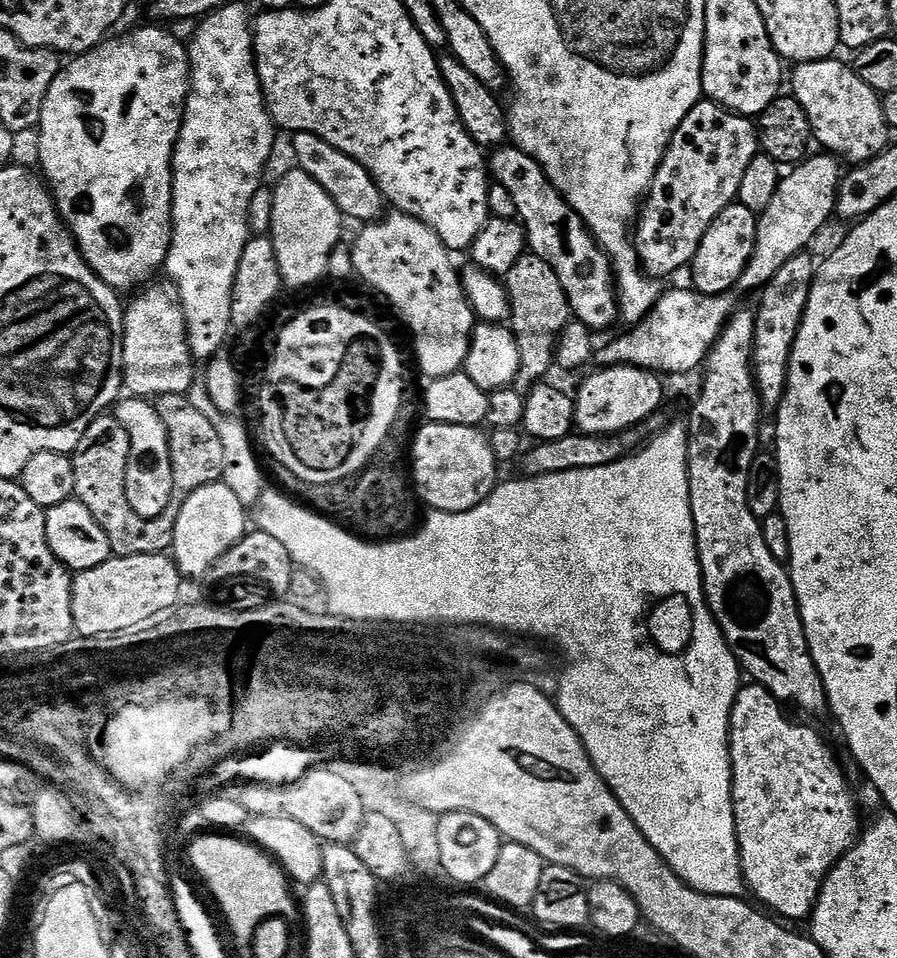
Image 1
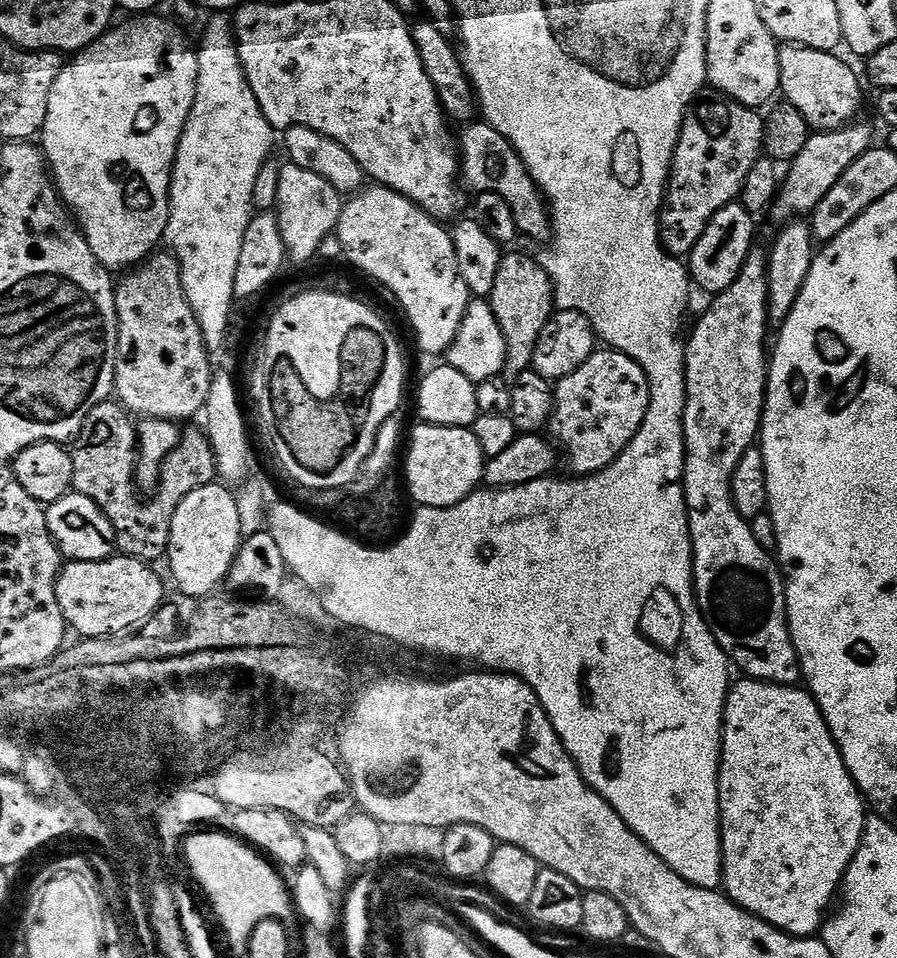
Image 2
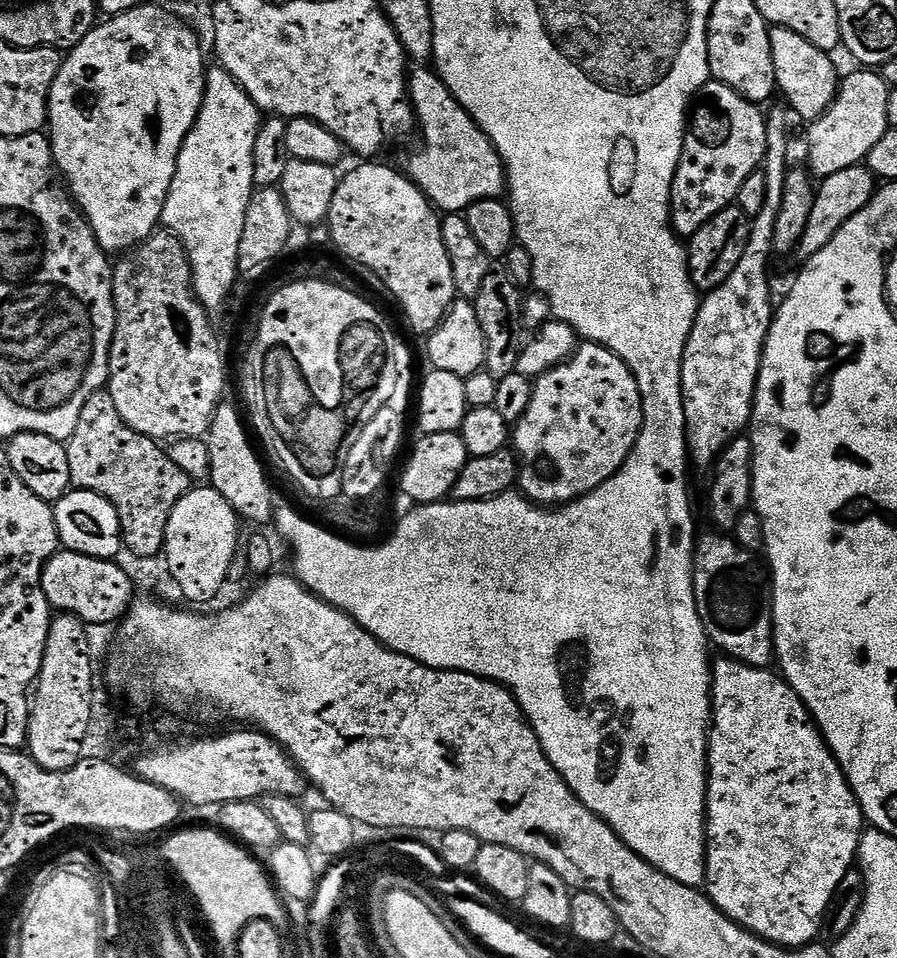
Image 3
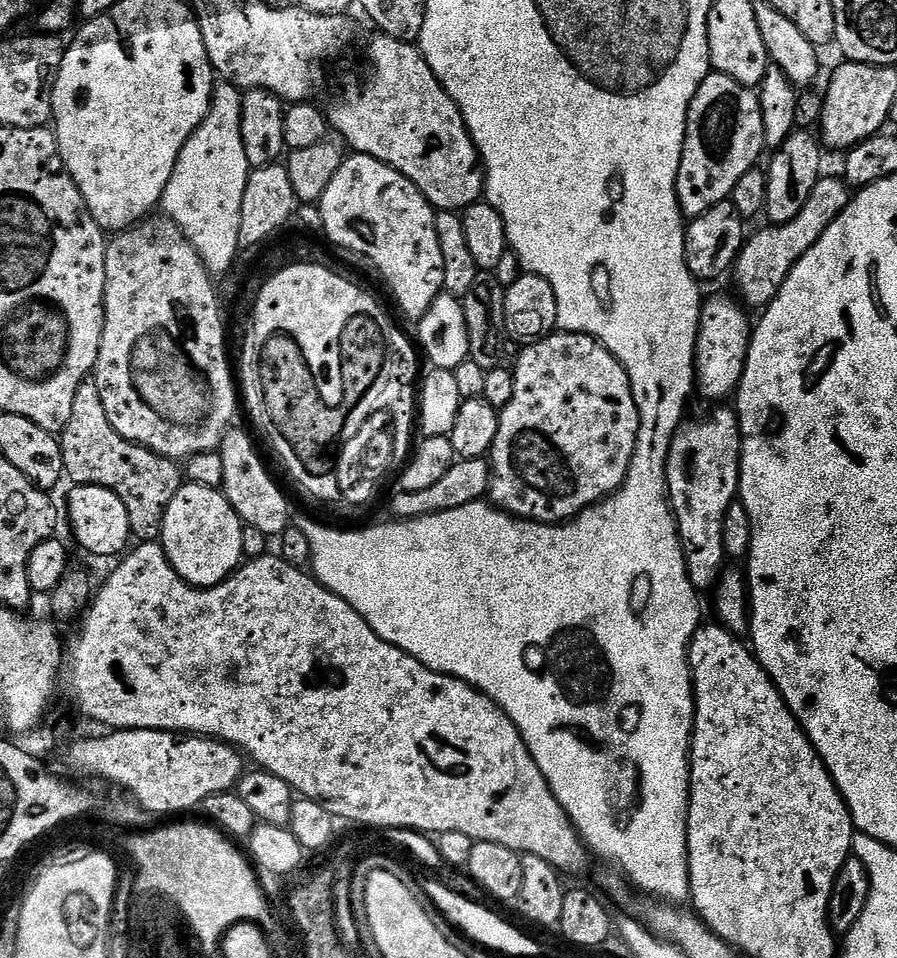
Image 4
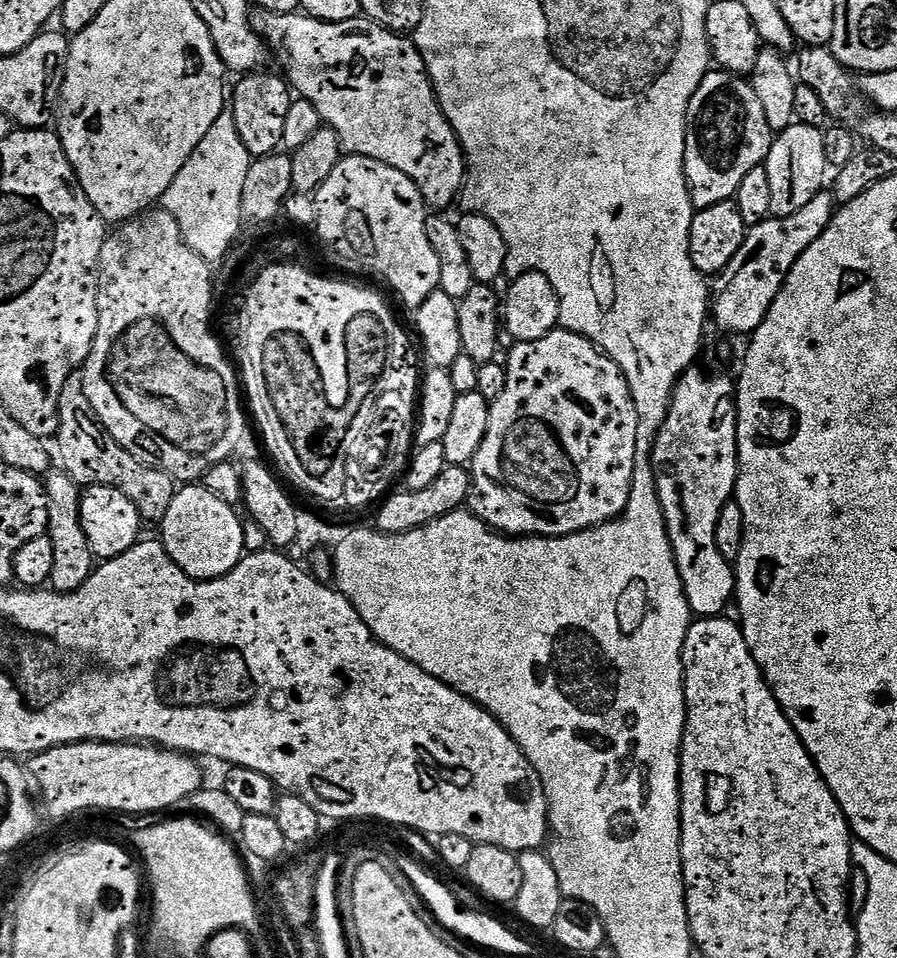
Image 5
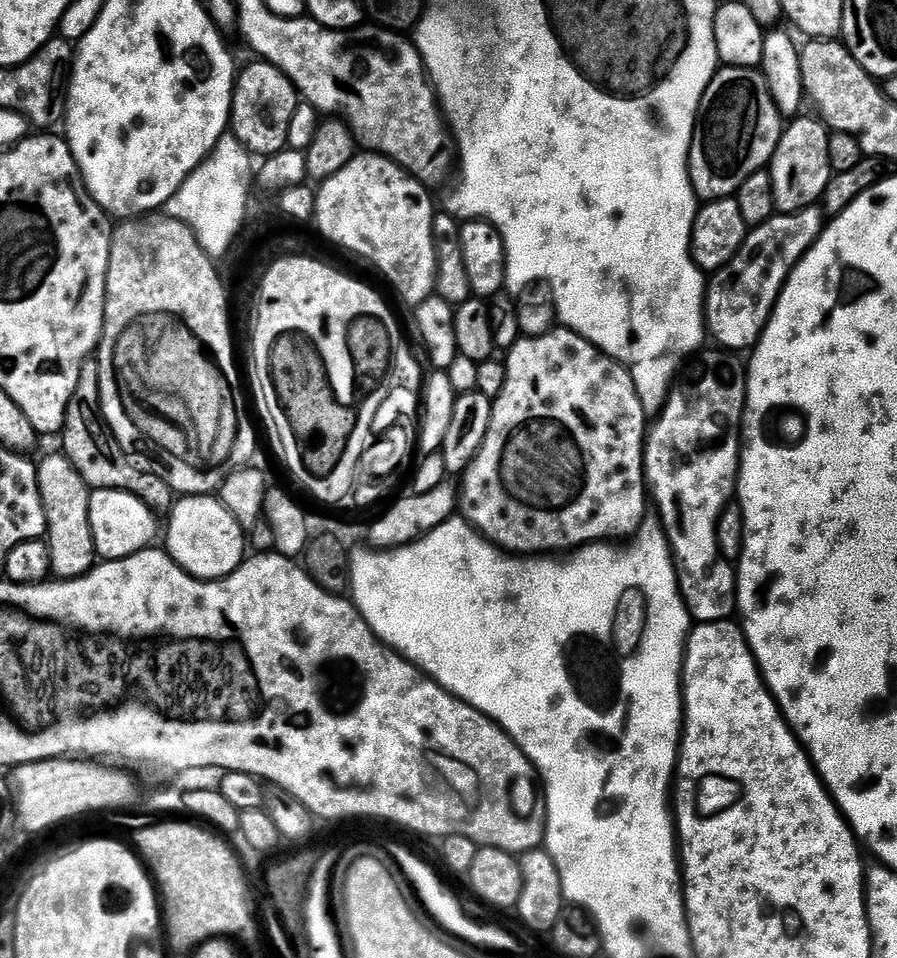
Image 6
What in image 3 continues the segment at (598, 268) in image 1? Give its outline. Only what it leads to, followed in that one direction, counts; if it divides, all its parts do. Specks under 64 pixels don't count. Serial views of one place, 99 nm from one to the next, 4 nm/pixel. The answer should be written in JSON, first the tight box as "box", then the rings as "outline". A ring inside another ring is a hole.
{"box":[407,66,506,214],"outline":[[[428,66],[417,68],[420,69],[417,72],[415,69],[410,76],[410,102],[418,121],[418,132],[424,135],[424,145],[409,158],[407,175],[444,214],[464,214],[474,202],[503,197],[506,192],[506,169],[500,151],[492,144],[492,139],[476,125],[475,118],[456,101],[439,75]]]}

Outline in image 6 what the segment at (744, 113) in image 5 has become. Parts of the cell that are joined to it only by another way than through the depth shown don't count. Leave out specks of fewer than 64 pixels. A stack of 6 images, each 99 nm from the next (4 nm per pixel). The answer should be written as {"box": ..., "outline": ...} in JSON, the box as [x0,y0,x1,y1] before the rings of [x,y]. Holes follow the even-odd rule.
{"box":[688,67,782,201],"outline":[[[721,67],[714,74],[710,86],[702,94],[700,115],[696,118],[696,129],[692,135],[692,145],[688,155],[688,173],[692,179],[692,189],[701,201],[727,200],[735,197],[736,191],[750,178],[750,174],[767,169],[771,165],[782,131],[782,115],[775,104],[767,79],[763,72],[755,68]]]}

